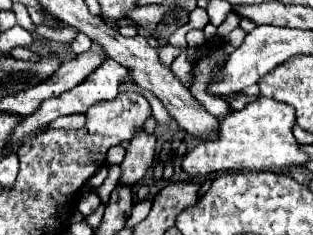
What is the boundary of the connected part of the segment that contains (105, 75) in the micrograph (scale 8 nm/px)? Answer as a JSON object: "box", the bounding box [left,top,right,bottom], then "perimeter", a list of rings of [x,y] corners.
{"box":[16,58,130,142],"perimeter":[[[108,58],[100,68],[96,68],[80,86],[60,94],[60,98],[52,98],[48,102],[44,102],[44,106],[40,106],[40,110],[36,110],[36,114],[28,116],[28,122],[24,122],[24,126],[20,126],[20,134],[16,134],[16,142],[22,140],[26,134],[38,130],[40,126],[50,124],[52,120],[56,120],[58,116],[66,116],[66,114],[84,114],[92,104],[100,102],[100,100],[112,100],[116,98],[116,94],[120,92],[120,86],[130,78],[130,68],[114,62],[112,58]]]}

